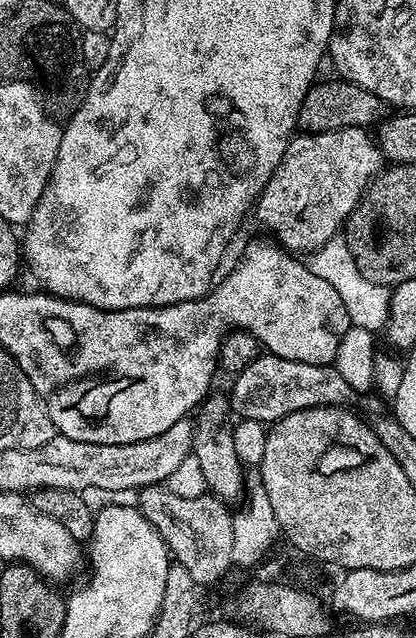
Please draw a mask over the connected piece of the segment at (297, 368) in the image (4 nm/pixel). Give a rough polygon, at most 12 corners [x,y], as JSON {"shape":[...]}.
{"shape":[[260,353],[234,375],[229,406],[270,424],[352,405],[334,365]]}

